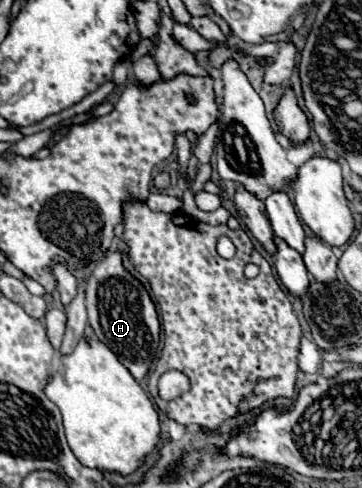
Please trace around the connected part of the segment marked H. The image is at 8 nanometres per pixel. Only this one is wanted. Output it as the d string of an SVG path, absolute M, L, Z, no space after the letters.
M119 252L107 256L95 266L85 288L85 306L89 324L97 336L139 382L147 376L159 346L159 318L153 300L145 288L123 268Z

